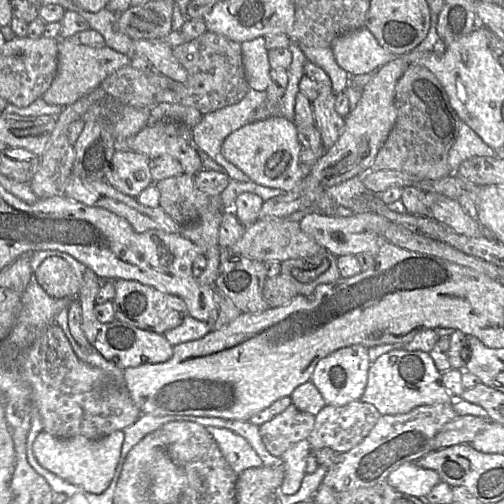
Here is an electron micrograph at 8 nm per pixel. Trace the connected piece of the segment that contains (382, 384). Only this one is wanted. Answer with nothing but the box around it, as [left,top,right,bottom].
[360,346,460,415]

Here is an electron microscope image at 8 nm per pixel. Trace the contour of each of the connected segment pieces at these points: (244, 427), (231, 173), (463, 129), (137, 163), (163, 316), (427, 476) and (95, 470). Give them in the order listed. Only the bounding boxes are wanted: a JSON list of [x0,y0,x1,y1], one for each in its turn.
[[201,417,282,467],[192,88,266,182],[448,122,497,173],[106,150,153,198],[111,280,188,334],[386,462,440,499],[32,431,123,494]]

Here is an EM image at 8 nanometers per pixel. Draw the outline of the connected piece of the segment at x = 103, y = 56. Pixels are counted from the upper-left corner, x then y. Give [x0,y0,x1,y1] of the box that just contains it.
[42,37,131,106]

